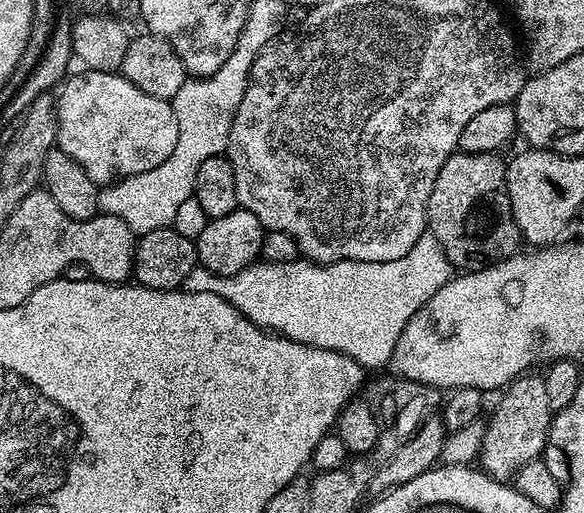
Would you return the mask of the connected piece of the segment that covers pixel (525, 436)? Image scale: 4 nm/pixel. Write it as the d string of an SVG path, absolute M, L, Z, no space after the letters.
M521 376L506 386L501 405L495 413L490 414L483 430L483 442L477 461L483 472L496 481L506 482L514 478L518 469L536 460L547 446L547 432L553 411L549 407L542 376L531 376Z

